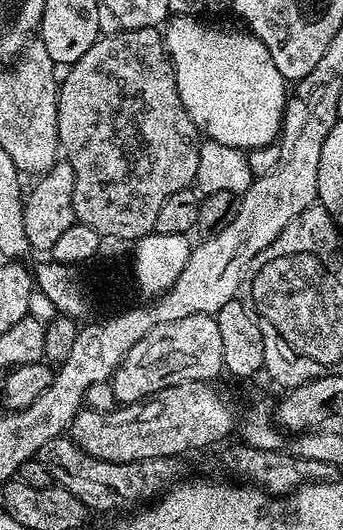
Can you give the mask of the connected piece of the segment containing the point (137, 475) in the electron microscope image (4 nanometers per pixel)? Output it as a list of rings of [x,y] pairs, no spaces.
[[[64,435],[62,437],[54,437],[49,443],[45,443],[43,447],[41,447],[39,453],[37,454],[37,460],[41,463],[45,463],[49,466],[49,468],[53,471],[57,471],[57,481],[58,484],[62,485],[64,489],[68,489],[73,495],[77,495],[77,499],[81,499],[81,503],[88,509],[88,511],[94,511],[95,509],[99,513],[111,513],[114,509],[123,509],[119,511],[131,511],[136,507],[142,506],[144,503],[150,502],[152,498],[156,495],[162,494],[164,490],[168,488],[180,476],[179,473],[179,461],[173,457],[154,457],[153,459],[149,459],[148,461],[138,461],[137,463],[109,463],[105,459],[97,459],[93,455],[89,455],[84,451],[84,449],[75,444],[74,441],[71,440],[70,436]]]

